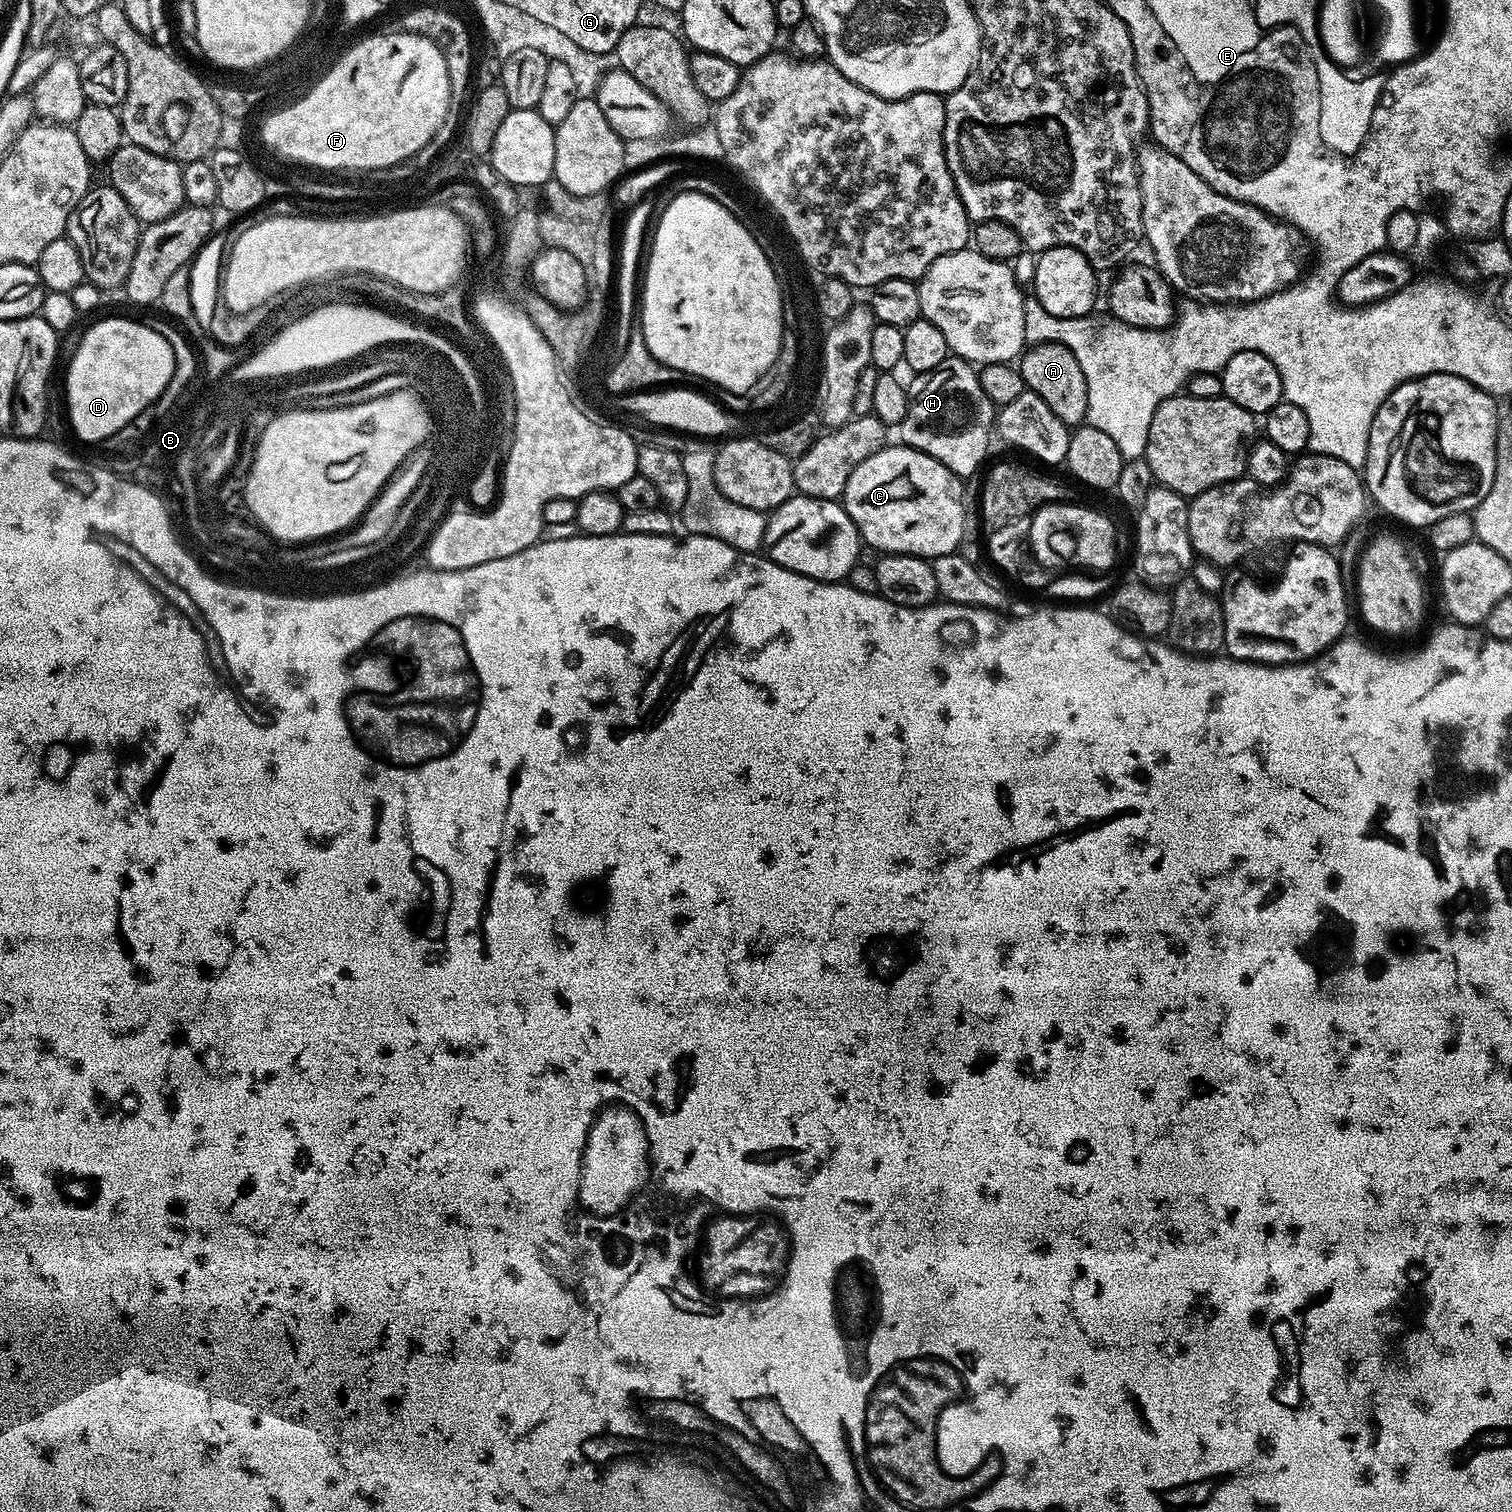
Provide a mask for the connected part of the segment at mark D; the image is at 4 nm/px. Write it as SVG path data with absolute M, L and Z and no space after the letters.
M116 316L113 320L100 320L84 337L80 340L80 345L76 348L76 353L72 356L72 361L68 364L68 416L72 419L72 428L76 431L77 441L80 442L99 442L116 436L124 427L128 426L133 418L142 414L142 410L146 410L152 405L162 394L162 390L166 390L166 386L170 382L170 378L174 374L175 366L178 363L178 354L170 346L170 342L156 333L147 323L139 324L136 320L123 320L122 317Z

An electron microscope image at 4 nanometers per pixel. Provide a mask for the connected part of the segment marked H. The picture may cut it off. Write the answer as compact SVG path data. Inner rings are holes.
M949 355L932 372L922 372L911 377L907 385L908 408L906 418L898 425L905 445L930 454L961 478L975 477L976 467L988 456L988 443L994 440L994 421L997 405L986 398L982 390L979 371L959 356Z

